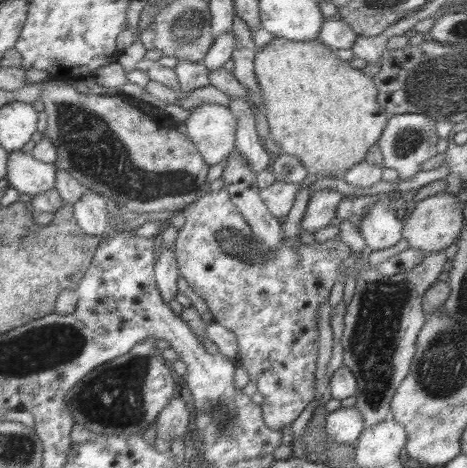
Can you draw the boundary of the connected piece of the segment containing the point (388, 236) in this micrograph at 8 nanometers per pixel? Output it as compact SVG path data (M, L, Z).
M399 190L381 194L371 212L361 219L362 222L357 228L365 239L367 247L373 250L387 249L403 239L403 212L391 209L389 202L393 198L404 196Z

